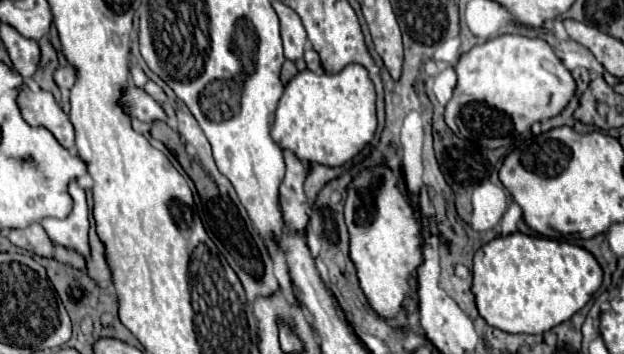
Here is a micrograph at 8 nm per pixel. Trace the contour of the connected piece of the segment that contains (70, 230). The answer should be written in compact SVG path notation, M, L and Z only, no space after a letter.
M73 183L69 187L71 197L75 201L73 213L67 219L51 219L47 217L41 221L43 229L51 237L55 245L63 245L69 249L75 249L79 255L89 259L91 247L89 247L89 207L87 207L87 197L85 191Z

